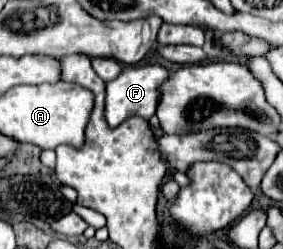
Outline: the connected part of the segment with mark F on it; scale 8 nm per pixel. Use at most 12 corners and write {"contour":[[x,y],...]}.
{"contour":[[126,66],[106,84],[106,122],[152,118],[170,70]]}

